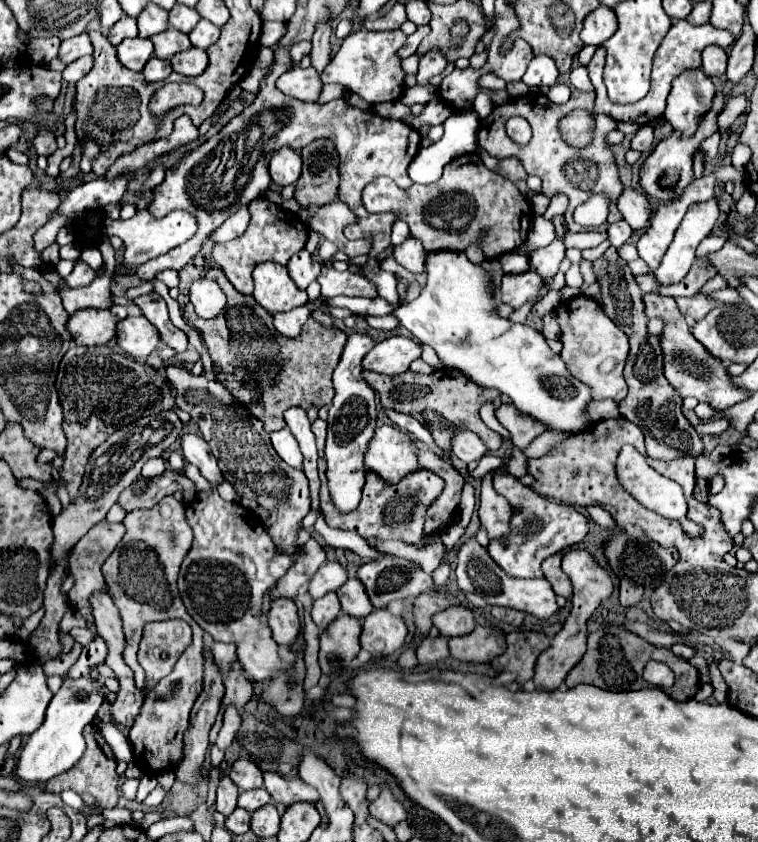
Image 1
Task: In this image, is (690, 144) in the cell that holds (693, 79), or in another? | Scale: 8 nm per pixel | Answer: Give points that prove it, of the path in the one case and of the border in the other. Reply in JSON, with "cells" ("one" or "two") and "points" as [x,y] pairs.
{"cells":"two","points":[[674,131],[679,132],[681,137],[694,136],[703,117],[712,109],[717,91]]}

